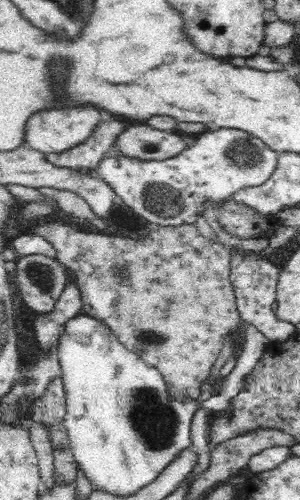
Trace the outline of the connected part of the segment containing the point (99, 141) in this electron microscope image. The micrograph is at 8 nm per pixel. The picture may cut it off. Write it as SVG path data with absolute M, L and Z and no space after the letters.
M108 113L102 121L93 125L88 137L60 153L49 153L48 160L72 169L94 170L95 165L116 144L118 137L135 121L124 116Z

